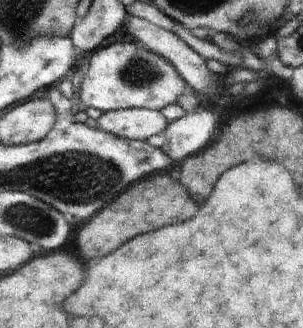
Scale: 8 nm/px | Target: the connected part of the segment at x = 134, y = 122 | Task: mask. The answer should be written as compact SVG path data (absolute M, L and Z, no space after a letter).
M146 108L104 112L98 121L99 130L138 141L147 141L151 136L164 131L169 124L162 113Z

